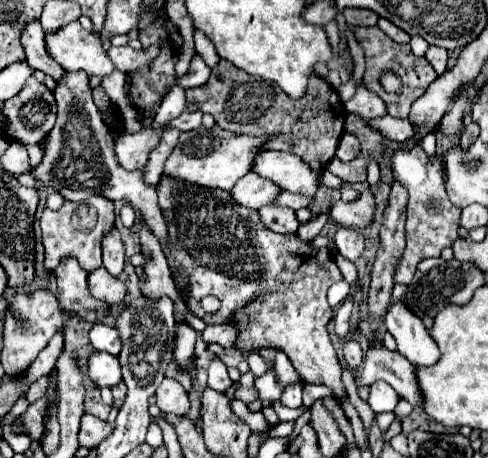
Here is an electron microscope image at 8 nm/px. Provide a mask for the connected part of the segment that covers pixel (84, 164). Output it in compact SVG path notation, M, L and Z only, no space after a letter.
M80 71L76 75L66 73L66 77L58 83L56 91L58 119L54 129L50 131L50 143L46 147L44 159L34 171L34 177L54 191L58 191L64 199L80 201L92 195L106 195L110 201L126 201L134 209L140 209L148 227L154 231L158 241L164 241L164 215L160 215L156 187L150 187L142 179L142 171L126 171L120 167L118 157L114 153L114 139L108 125L100 119L98 107L92 101L92 89L88 85L88 77Z

